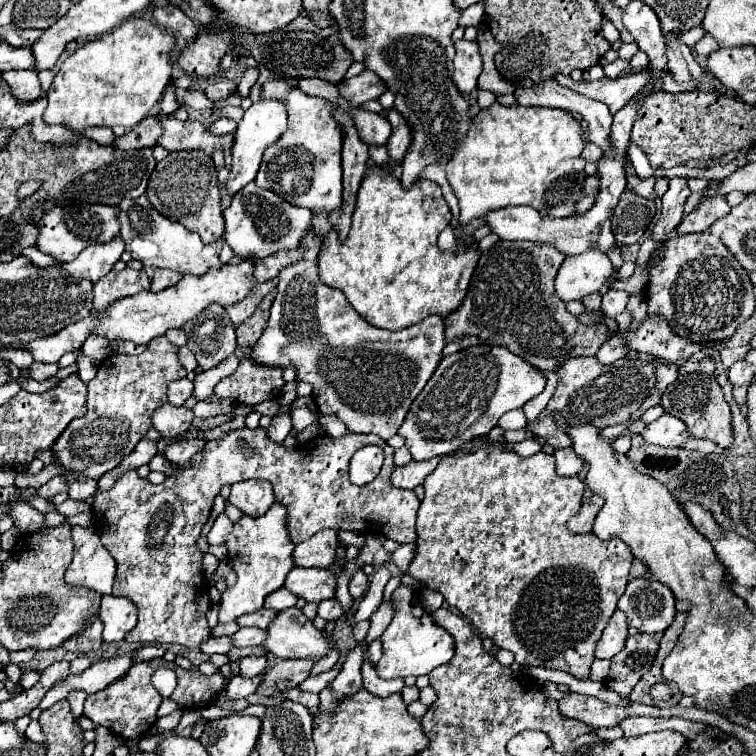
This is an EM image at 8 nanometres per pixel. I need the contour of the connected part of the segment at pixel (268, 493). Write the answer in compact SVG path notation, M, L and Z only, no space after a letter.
M244 480L232 484L228 500L248 516L262 516L276 502L272 494L272 484L266 480Z

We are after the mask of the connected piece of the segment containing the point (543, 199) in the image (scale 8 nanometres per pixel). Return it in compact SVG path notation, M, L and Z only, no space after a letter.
M492 104L490 108L476 112L472 128L446 166L446 178L460 200L460 228L464 228L470 220L484 218L488 212L506 206L532 206L542 216L574 214L586 180L586 160L582 158L582 150L582 128L566 110L520 104L506 108L502 104Z

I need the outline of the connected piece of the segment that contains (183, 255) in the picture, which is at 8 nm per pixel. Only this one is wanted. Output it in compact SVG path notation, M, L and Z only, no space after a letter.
M140 196L136 200L124 198L124 202L118 204L118 218L120 218L120 238L124 238L126 252L132 254L134 260L140 260L144 266L152 268L170 268L180 274L194 274L202 276L208 268L220 268L218 260L218 244L204 244L196 232L186 230L178 222L170 222L168 218L160 216L146 196Z

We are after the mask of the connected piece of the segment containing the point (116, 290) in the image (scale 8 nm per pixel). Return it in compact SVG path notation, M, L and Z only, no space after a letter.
M124 268L122 272L110 272L108 276L100 278L94 286L92 298L92 314L102 314L114 300L134 296L136 292L150 290L150 278L144 270L130 270Z

